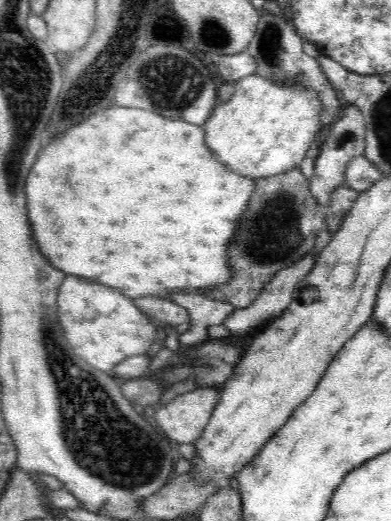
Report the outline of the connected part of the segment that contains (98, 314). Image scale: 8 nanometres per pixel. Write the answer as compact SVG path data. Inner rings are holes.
M66 274L59 287L57 305L59 322L70 347L91 367L103 373L114 375L113 369L123 359L146 355L158 343L157 331L160 327L133 305L132 298L125 297L121 290Z

